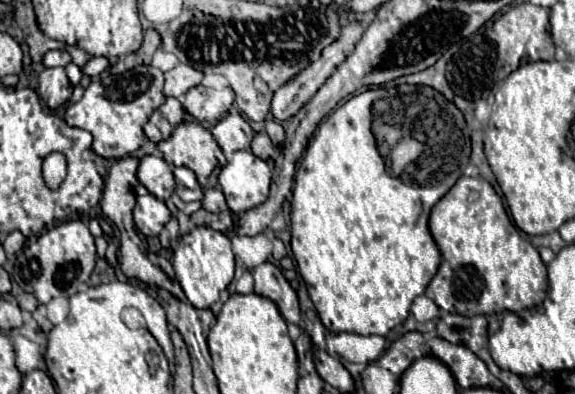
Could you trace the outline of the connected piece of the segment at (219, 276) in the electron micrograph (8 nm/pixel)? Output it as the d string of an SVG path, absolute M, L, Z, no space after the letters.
M196 227L192 233L184 235L180 243L182 243L182 249L176 249L172 257L176 281L180 283L188 301L196 309L208 309L220 299L220 293L230 285L234 277L232 243L226 233L214 231L210 227Z

